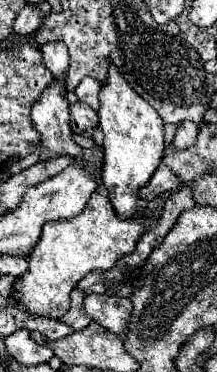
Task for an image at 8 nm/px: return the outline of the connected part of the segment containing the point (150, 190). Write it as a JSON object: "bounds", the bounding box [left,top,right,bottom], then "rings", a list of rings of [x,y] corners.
{"bounds":[141,166,183,200],"rings":[[[159,166],[157,172],[151,176],[149,184],[141,190],[141,198],[143,200],[153,200],[159,194],[165,194],[169,190],[175,190],[177,186],[181,186],[183,182],[177,178],[177,174],[173,174],[173,170],[169,170],[167,166]]]}

